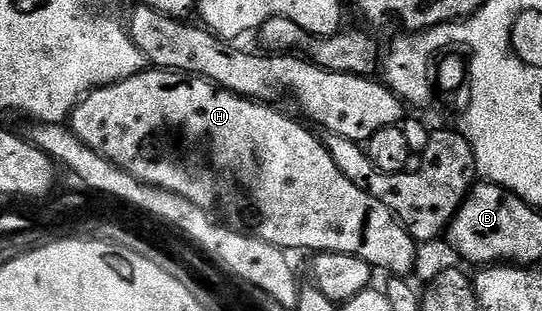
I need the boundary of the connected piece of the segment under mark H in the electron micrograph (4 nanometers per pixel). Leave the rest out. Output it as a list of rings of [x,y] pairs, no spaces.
[[[144,69],[138,75],[133,75],[127,79],[122,79],[118,83],[113,83],[107,87],[96,87],[77,107],[74,108],[73,115],[68,120],[71,131],[84,141],[92,149],[99,151],[105,159],[110,159],[120,169],[124,169],[132,177],[136,177],[142,183],[147,183],[153,187],[159,187],[165,191],[176,193],[192,205],[200,205],[200,209],[209,211],[211,215],[217,217],[221,222],[235,229],[253,229],[259,239],[268,241],[272,245],[281,247],[287,252],[310,250],[310,253],[348,253],[368,261],[368,265],[377,269],[379,272],[390,271],[391,276],[406,277],[411,273],[410,270],[418,263],[419,244],[415,243],[413,237],[404,229],[404,225],[384,205],[381,201],[376,201],[372,193],[364,193],[364,189],[356,189],[340,169],[336,169],[336,161],[328,153],[328,149],[323,145],[321,138],[309,126],[301,127],[294,119],[289,119],[282,111],[277,111],[277,106],[267,105],[262,101],[246,99],[243,95],[237,95],[231,91],[225,91],[218,87],[209,79],[202,79],[198,75],[187,75],[181,71],[163,71],[161,69]]]

